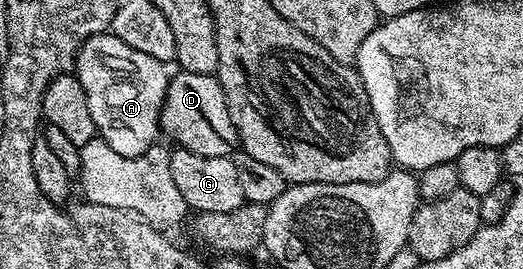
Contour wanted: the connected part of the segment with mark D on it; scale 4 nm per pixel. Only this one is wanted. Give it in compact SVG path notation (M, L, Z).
M178 70L170 78L165 100L161 106L160 134L174 139L177 147L187 149L199 157L224 159L238 150L237 130L231 125L227 113L227 99L219 85L216 74L204 75Z

